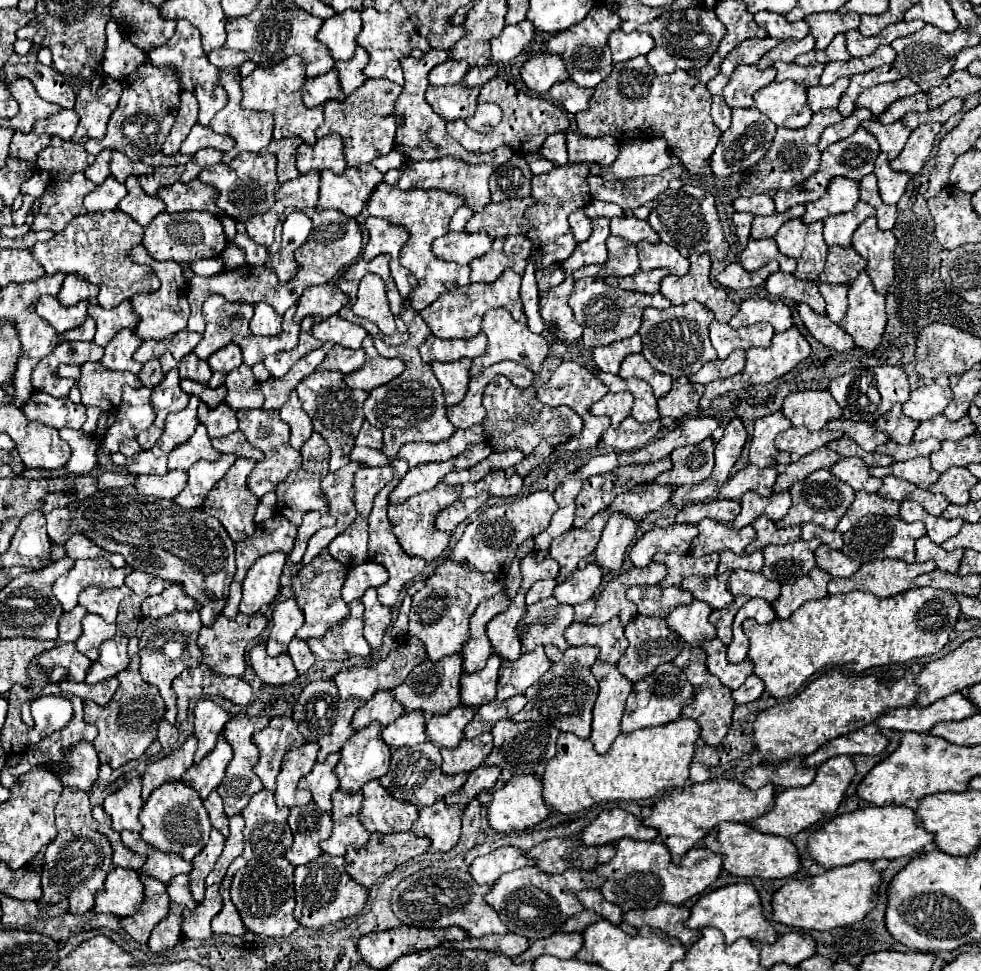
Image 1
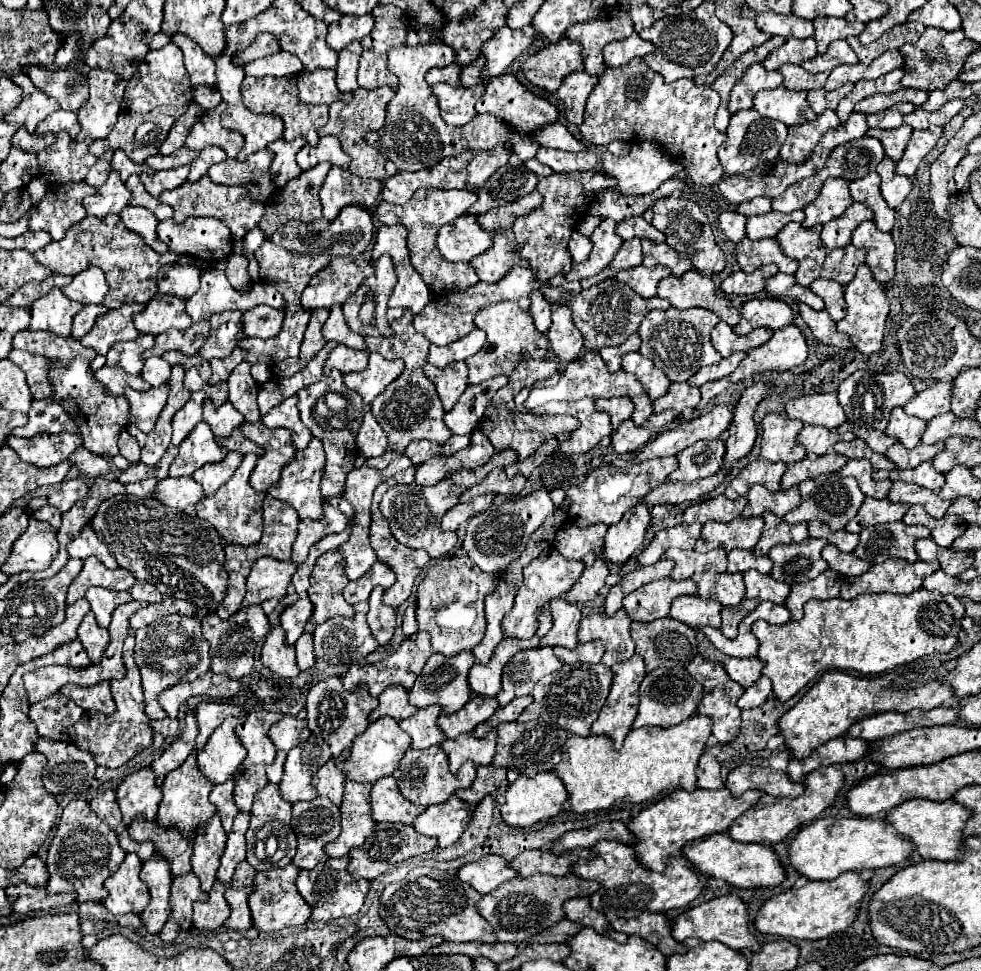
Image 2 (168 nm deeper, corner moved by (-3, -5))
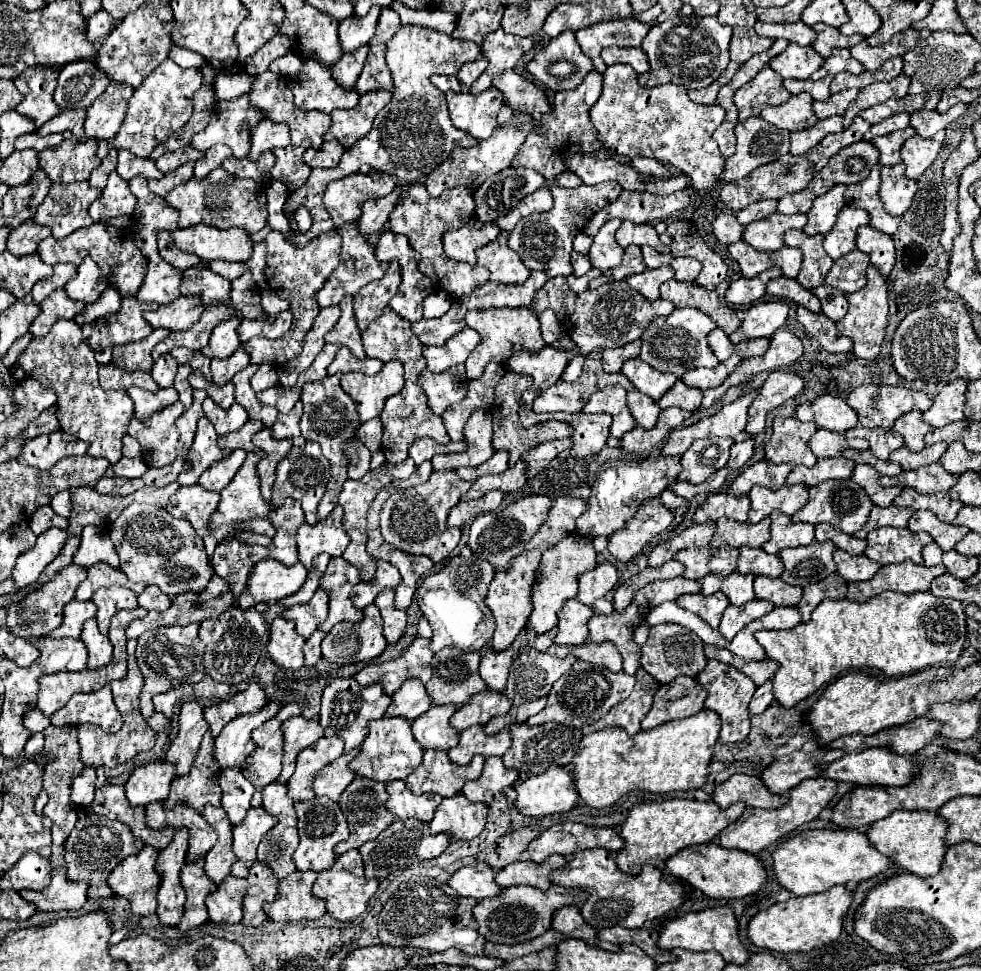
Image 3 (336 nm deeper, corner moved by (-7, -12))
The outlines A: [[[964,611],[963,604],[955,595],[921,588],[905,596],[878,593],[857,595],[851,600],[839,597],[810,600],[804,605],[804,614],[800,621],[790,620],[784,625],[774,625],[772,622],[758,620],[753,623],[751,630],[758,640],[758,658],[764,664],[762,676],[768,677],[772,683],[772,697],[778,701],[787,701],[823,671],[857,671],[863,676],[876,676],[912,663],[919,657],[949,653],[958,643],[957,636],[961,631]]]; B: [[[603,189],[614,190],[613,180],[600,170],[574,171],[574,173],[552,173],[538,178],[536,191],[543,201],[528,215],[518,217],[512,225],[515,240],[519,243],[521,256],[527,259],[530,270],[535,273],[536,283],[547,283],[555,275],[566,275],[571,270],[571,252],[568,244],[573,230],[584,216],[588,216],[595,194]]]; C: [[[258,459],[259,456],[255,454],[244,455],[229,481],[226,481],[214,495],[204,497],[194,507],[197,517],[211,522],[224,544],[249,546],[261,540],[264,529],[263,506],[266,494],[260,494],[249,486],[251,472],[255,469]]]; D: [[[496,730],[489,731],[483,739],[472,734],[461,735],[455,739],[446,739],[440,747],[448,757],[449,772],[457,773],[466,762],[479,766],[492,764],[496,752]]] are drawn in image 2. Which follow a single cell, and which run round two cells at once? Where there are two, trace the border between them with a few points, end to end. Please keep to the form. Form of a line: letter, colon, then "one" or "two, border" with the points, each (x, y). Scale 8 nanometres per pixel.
A: one
B: one
C: one
D: one

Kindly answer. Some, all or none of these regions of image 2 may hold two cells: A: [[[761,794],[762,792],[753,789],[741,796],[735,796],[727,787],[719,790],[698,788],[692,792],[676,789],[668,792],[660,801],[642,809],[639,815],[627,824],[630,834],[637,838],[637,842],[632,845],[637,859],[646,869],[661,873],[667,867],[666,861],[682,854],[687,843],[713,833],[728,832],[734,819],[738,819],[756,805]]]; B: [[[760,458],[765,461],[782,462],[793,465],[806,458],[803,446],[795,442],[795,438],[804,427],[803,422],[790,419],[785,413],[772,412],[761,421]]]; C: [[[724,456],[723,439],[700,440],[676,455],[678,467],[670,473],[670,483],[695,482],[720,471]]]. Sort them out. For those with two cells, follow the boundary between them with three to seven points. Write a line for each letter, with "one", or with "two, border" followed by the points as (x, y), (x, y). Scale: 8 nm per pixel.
A: one
B: one
C: one

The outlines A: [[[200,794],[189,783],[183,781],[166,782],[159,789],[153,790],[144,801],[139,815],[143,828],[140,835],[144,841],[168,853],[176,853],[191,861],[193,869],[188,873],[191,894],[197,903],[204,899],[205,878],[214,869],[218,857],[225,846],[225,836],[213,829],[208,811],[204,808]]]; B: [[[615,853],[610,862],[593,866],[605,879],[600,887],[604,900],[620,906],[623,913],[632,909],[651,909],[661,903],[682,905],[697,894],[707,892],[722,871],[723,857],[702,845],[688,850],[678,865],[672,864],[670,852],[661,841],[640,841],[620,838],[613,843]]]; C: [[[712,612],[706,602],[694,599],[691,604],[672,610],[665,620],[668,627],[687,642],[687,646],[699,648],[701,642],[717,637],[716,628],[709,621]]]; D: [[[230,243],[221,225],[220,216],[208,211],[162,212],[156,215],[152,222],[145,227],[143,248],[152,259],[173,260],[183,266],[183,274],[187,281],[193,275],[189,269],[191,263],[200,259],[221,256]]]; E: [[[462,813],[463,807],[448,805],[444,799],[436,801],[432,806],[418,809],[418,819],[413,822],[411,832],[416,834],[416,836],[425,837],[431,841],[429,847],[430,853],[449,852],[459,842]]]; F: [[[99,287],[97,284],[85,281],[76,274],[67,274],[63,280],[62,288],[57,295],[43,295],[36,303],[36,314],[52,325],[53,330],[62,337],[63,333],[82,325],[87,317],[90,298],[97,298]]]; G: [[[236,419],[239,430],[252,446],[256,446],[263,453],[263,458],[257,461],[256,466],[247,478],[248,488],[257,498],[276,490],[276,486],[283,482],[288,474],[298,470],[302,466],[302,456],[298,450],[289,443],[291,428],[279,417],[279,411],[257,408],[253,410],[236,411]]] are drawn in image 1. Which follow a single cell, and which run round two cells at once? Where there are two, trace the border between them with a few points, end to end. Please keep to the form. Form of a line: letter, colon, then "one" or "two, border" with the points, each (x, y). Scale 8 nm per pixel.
A: two, border (212, 828), (203, 848), (191, 861)
B: one
C: one
D: one
E: one
F: two, border (57, 295), (59, 302), (66, 306), (71, 306), (84, 299), (88, 301)
G: one

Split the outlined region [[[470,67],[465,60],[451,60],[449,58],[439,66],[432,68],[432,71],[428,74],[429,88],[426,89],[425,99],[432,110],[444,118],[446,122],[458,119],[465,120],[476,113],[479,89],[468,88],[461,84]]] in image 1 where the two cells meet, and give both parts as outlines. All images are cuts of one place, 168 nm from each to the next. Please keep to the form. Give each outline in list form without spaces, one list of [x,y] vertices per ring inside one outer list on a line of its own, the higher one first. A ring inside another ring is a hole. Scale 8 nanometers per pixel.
[[[445,60],[428,74],[429,85],[461,84],[471,66],[465,60]]]
[[[462,84],[429,85],[425,99],[432,110],[446,122],[470,118],[476,113],[478,88],[468,88]]]

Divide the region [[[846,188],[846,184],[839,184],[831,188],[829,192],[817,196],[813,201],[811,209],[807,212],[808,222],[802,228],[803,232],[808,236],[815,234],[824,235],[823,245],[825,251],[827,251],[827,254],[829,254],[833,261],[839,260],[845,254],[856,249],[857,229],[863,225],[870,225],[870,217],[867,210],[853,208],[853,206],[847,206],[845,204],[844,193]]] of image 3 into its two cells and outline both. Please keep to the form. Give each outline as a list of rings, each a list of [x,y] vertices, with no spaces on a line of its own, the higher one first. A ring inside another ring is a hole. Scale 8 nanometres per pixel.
[[[839,184],[831,188],[829,192],[817,196],[813,201],[811,209],[807,212],[808,222],[802,228],[808,236],[815,234],[825,235],[837,221],[837,215],[844,206],[844,193],[846,184]]]
[[[847,205],[843,207],[833,228],[824,235],[825,251],[833,261],[856,249],[857,229],[863,225],[870,225],[867,210]]]

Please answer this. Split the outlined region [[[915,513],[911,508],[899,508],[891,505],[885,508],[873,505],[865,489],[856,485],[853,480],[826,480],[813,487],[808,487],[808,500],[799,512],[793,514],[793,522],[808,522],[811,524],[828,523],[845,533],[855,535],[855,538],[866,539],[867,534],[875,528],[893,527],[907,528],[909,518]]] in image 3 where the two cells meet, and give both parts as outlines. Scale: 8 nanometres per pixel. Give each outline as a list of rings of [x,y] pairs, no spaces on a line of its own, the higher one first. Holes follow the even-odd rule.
[[[826,480],[813,487],[808,487],[808,500],[799,512],[793,514],[793,522],[808,522],[811,524],[828,523],[845,533],[854,535],[859,529],[865,526],[869,519],[869,513],[873,502],[865,489],[856,485],[853,480]]]
[[[873,505],[869,519],[863,528],[855,532],[855,538],[866,539],[867,534],[875,528],[893,527],[893,528],[907,528],[909,518],[915,513],[911,508],[899,508],[891,505],[885,508]]]

